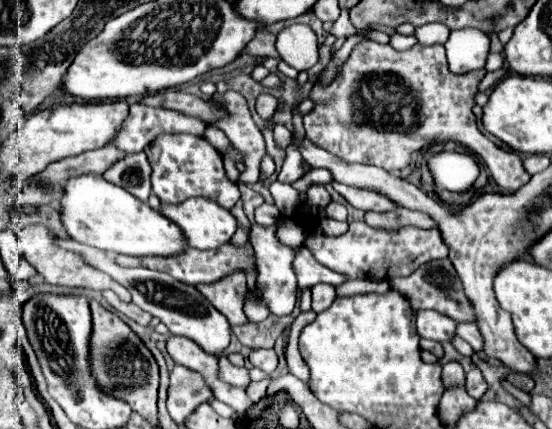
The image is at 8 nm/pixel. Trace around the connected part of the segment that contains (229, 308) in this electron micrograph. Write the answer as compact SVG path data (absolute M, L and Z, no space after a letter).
M234 272L232 276L224 276L224 280L216 280L216 284L198 284L196 288L232 326L246 322L242 310L244 294L248 292L244 272Z

